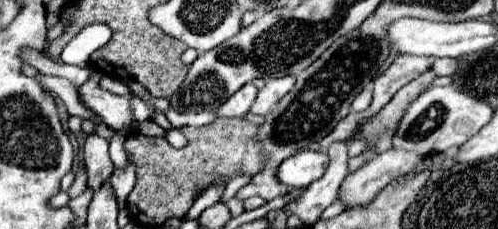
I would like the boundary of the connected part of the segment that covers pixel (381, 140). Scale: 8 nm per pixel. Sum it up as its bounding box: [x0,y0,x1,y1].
[356,70,436,152]

